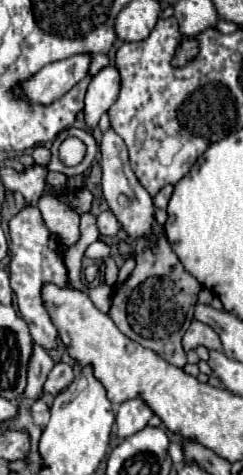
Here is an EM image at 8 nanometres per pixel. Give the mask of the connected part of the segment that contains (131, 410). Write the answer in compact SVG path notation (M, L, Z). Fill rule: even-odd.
M129 399L117 407L117 435L121 439L135 435L153 417L151 407L143 399Z

